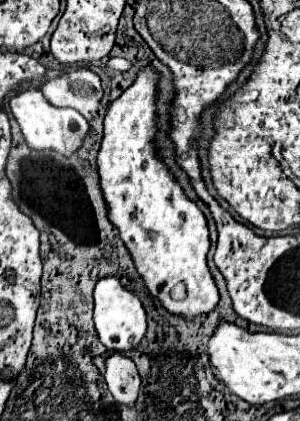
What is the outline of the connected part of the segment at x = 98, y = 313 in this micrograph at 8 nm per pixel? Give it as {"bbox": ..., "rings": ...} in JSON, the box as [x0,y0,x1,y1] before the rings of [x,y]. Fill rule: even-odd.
{"bbox":[93,277,147,353],"rings":[[[103,277],[97,281],[93,319],[95,319],[95,329],[99,335],[99,341],[109,351],[117,351],[117,353],[131,351],[137,347],[137,343],[143,341],[143,337],[147,333],[147,315],[145,315],[143,303],[137,299],[137,295],[133,295],[131,291],[121,287],[117,277]]]}

